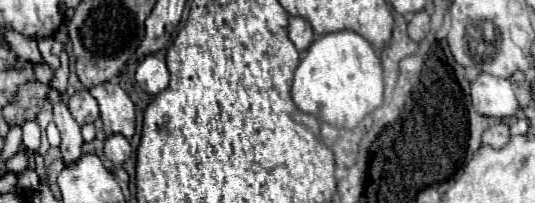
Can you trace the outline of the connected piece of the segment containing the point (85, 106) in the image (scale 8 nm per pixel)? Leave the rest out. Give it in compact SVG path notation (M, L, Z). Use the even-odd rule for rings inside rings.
M88 89L74 93L74 95L70 97L68 109L70 109L72 117L78 121L78 125L94 123L94 121L100 117L100 113L98 113L98 103L96 103L96 99L90 95Z

